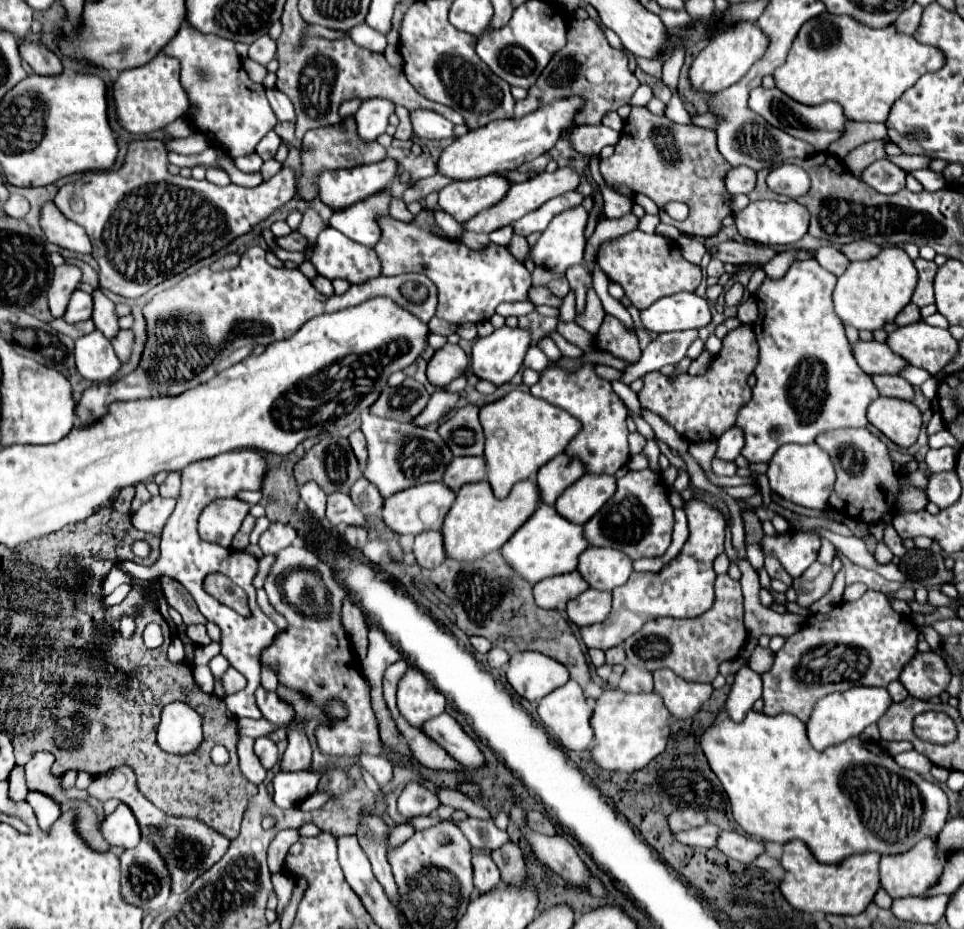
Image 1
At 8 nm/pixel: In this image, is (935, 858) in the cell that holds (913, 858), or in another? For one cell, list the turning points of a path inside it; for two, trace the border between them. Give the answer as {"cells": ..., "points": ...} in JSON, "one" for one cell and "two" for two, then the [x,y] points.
{"cells":"one","points":[[925,862]]}

